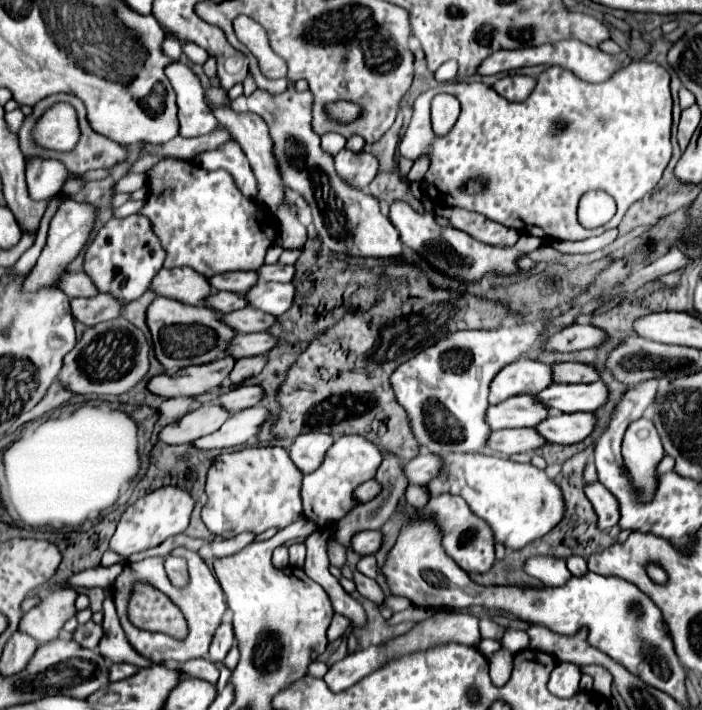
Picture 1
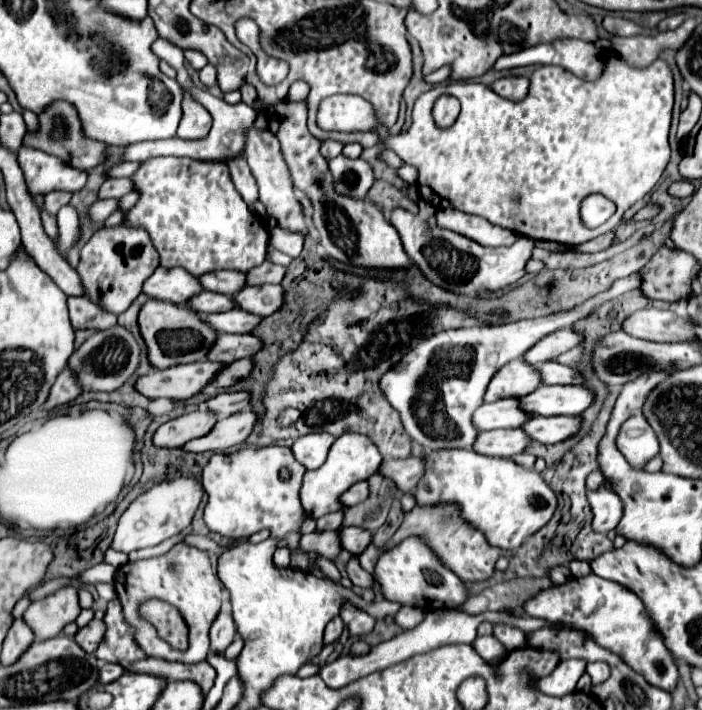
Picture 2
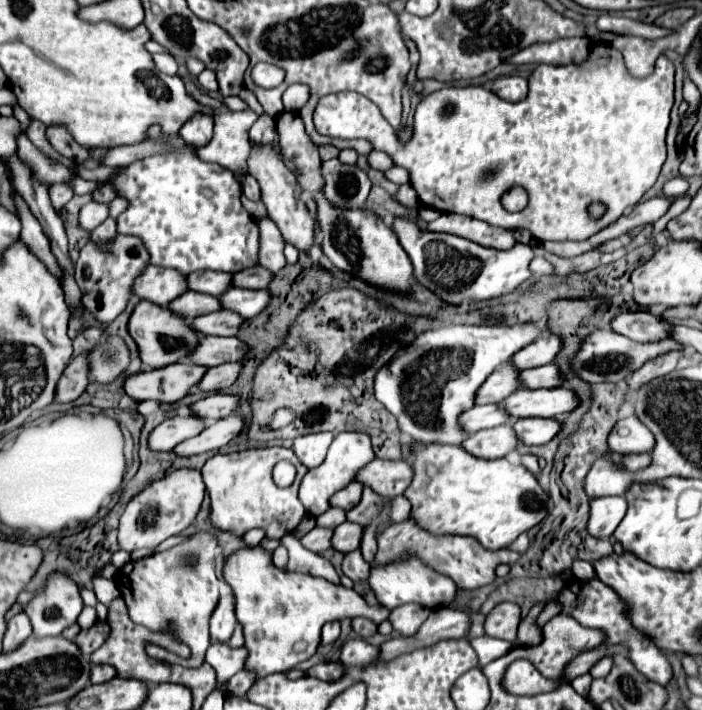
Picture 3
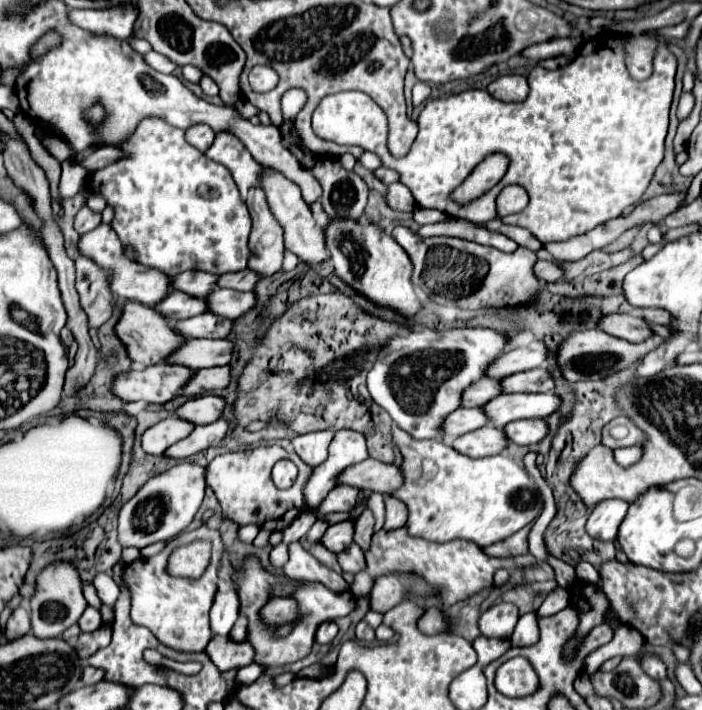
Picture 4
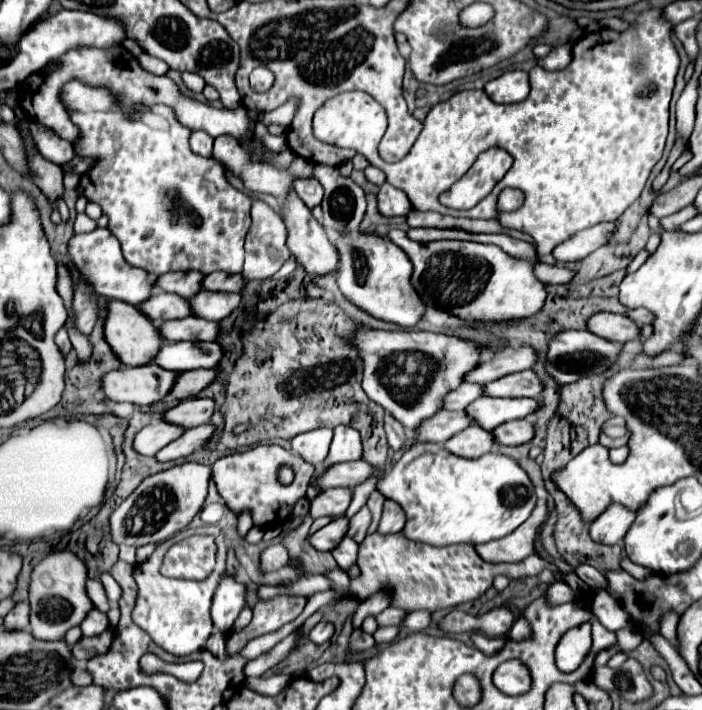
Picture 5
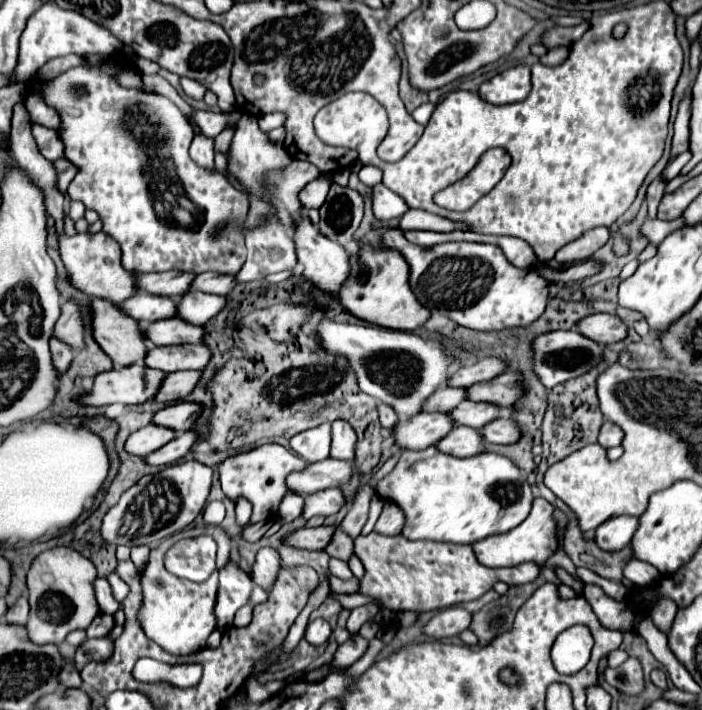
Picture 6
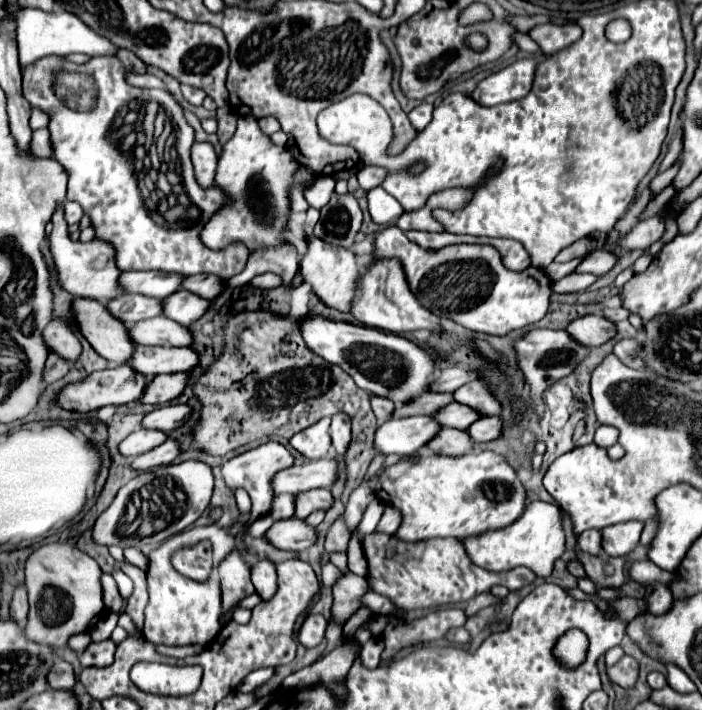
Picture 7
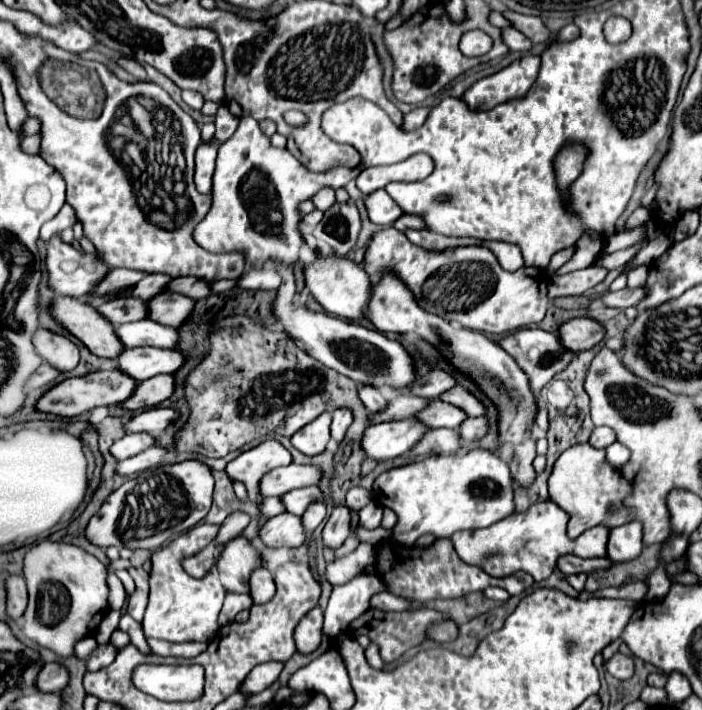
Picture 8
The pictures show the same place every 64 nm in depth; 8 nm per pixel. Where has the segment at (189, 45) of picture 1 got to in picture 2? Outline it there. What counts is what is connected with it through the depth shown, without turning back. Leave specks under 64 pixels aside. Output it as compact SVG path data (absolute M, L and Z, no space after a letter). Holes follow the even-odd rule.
M186 50L184 52L184 58L190 62L190 66L192 68L196 68L196 70L200 70L200 68L204 68L206 64L208 64L208 58L202 54L202 52L198 52L198 50Z

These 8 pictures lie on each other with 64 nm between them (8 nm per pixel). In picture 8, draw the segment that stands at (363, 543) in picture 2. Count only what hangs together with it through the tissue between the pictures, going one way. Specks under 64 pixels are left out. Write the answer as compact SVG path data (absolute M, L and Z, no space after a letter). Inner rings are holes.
M280 514L270 518L260 530L260 540L270 548L298 548L306 542L306 532L302 526L302 518L294 514Z

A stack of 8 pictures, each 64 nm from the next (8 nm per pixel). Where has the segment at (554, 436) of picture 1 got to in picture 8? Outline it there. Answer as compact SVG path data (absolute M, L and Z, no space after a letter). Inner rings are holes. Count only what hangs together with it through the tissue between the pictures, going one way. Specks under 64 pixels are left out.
M468 418L460 428L458 428L458 432L462 434L462 440L466 442L472 442L472 440L480 440L480 438L484 438L486 434L488 434L488 426L490 426L490 422L488 422L488 418Z

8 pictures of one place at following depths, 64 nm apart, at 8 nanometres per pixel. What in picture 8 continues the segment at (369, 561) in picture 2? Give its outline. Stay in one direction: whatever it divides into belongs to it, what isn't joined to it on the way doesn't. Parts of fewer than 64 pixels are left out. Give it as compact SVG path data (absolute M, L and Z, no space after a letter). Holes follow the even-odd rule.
M354 486L348 490L348 496L346 496L346 508L350 512L360 512L368 502L372 500L372 492L362 488L362 486Z

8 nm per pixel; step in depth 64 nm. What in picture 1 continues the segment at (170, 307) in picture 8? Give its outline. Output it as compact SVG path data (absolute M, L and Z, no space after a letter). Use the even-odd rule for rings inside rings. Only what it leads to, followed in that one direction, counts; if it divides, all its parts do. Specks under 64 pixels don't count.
M260 280L258 286L254 286L254 290L246 292L246 298L250 298L250 306L260 308L274 316L290 310L294 304L294 296L296 296L296 286L292 282L274 284L274 282Z

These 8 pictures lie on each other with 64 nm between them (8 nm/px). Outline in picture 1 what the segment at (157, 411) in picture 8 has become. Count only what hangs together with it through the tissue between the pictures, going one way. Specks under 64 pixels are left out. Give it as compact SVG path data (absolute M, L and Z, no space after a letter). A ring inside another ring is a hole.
M240 386L240 388L234 388L228 394L220 396L220 404L230 412L240 412L244 408L252 408L252 406L260 404L262 398L264 398L262 386Z

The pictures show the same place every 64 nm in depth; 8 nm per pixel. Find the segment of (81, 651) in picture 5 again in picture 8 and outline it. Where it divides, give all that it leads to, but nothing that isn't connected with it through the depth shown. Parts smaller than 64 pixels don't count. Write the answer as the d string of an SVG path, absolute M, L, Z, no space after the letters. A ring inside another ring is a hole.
M98 644L98 648L88 656L86 660L86 668L88 670L100 670L100 668L106 668L114 662L116 658L116 648L114 644Z

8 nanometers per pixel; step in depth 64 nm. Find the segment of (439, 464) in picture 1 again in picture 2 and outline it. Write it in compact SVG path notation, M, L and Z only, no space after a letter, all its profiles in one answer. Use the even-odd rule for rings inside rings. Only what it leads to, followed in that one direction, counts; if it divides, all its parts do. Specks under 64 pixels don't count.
M412 456L408 460L386 460L380 466L380 472L386 474L386 478L394 478L398 488L402 492L414 490L420 478L424 476L426 470L426 460L424 456Z

